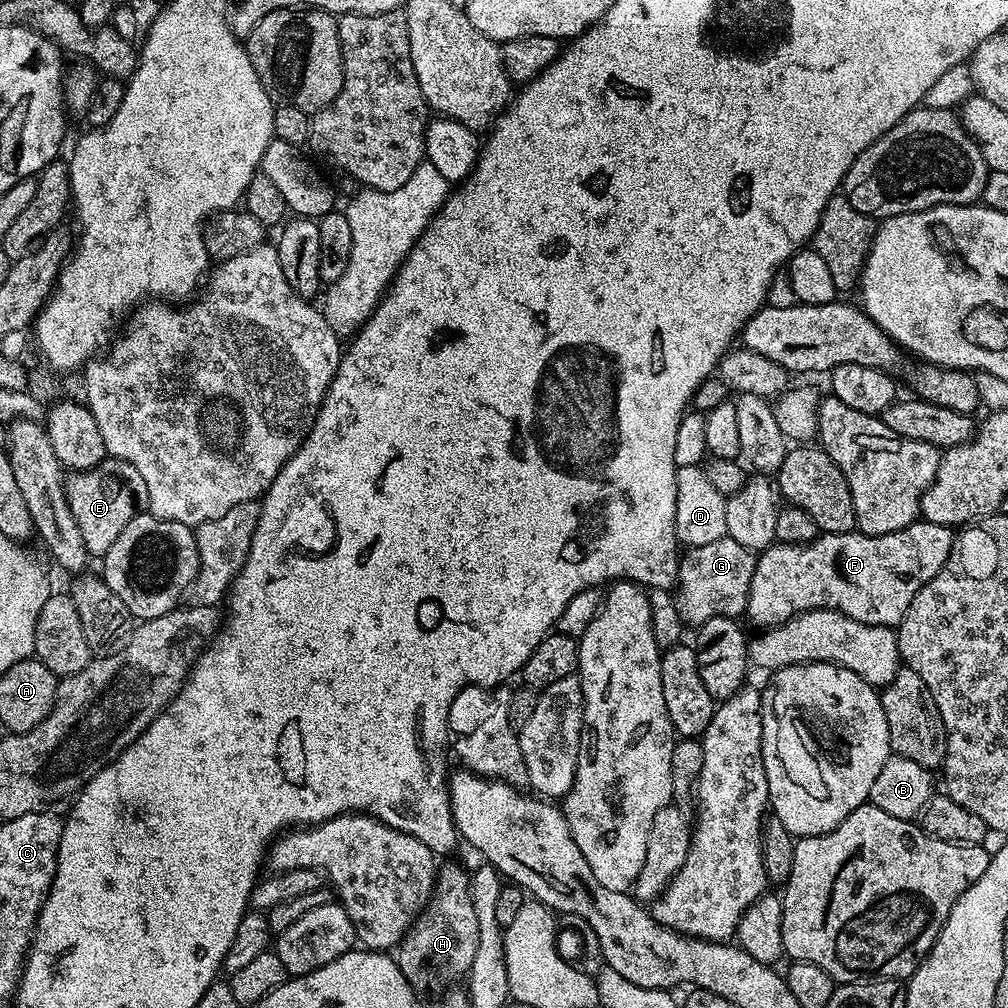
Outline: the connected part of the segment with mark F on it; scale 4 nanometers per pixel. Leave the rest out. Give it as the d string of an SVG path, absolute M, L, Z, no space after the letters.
M929 520L906 526L894 534L868 536L865 532L829 532L821 534L809 544L781 544L765 548L756 556L754 578L750 582L748 610L746 620L757 624L757 629L774 628L787 620L800 615L801 612L812 612L816 608L832 608L835 612L846 614L863 624L886 626L895 629L902 622L914 594L942 570L946 558L952 549L954 532L941 524L932 524Z

